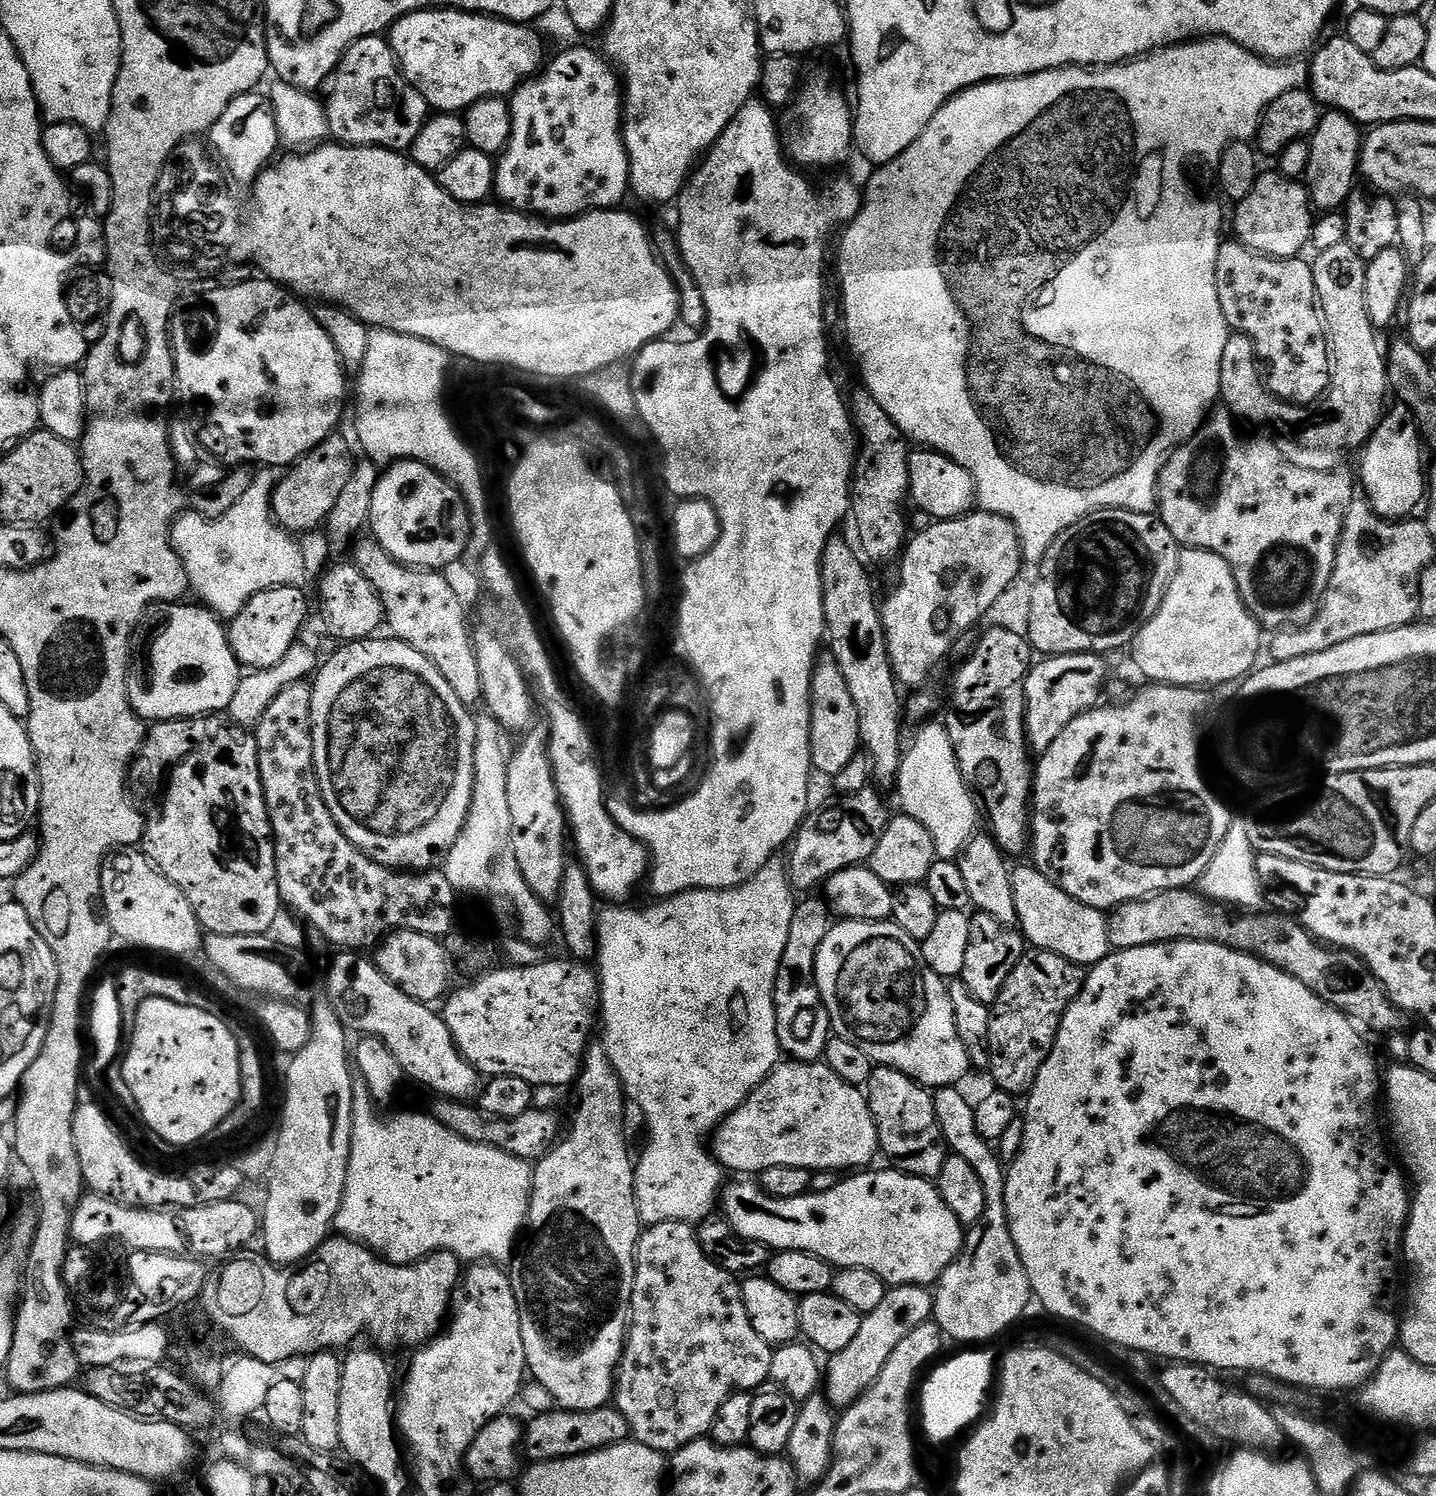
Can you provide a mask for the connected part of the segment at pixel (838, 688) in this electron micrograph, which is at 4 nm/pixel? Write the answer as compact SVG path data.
M831 658L817 659L812 666L810 682L810 754L812 767L827 778L840 774L845 766L857 759L861 751L858 709L854 706L854 697L842 678L842 670Z

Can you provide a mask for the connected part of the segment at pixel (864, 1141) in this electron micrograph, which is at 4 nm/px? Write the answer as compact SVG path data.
M781 1062L749 1094L746 1102L716 1127L710 1137L710 1152L721 1169L740 1172L736 1174L759 1174L770 1170L770 1166L798 1166L811 1173L844 1174L849 1170L867 1169L871 1165L868 1163L878 1156L880 1143L867 1095L857 1085L842 1082L842 1078L823 1062Z

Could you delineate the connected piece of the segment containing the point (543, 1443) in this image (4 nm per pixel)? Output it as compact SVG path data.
M605 1406L594 1410L581 1412L566 1412L553 1410L540 1415L533 1415L532 1421L526 1424L526 1431L522 1441L523 1451L529 1461L565 1460L571 1456L585 1456L603 1448L627 1441L630 1433L626 1418L615 1406Z

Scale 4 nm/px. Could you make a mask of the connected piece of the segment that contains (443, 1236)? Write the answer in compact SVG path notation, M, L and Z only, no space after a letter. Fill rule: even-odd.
M358 1074L352 1078L352 1137L350 1138L350 1162L346 1170L346 1186L342 1194L342 1202L338 1206L335 1231L339 1235L357 1241L365 1248L372 1249L377 1256L389 1260L391 1264L413 1264L424 1256L434 1252L452 1252L464 1262L491 1262L497 1266L504 1266L513 1259L514 1249L517 1247L516 1235L521 1235L528 1220L528 1203L532 1197L532 1169L533 1165L527 1160L506 1154L497 1148L485 1144L475 1144L464 1140L437 1120L435 1115L423 1116L420 1112L400 1112L393 1120L380 1120L377 1105L368 1094L366 1078Z

